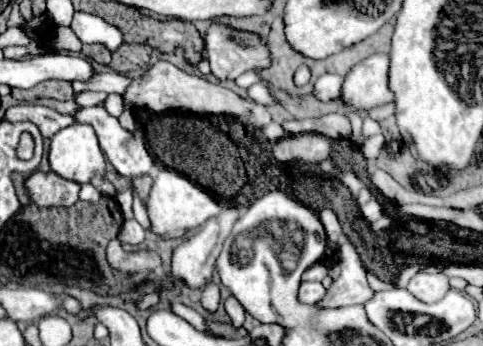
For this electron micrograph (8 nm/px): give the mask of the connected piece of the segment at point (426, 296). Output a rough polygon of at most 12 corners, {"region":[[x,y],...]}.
{"region":[[419,272],[407,290],[421,302],[439,302],[449,290],[445,274]]}

